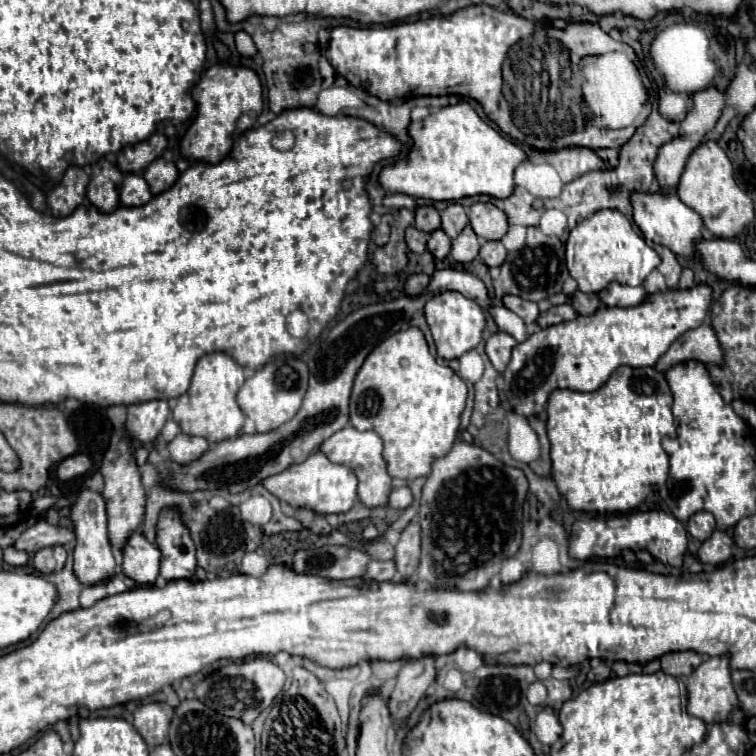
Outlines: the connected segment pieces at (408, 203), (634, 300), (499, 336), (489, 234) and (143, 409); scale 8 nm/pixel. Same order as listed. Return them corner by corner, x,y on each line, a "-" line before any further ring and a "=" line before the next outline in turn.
387,194
382,202
389,209
406,207
409,210
415,211
417,208
414,198
404,194
=
608,284
600,294
600,302
604,306
622,306
622,308
628,308
628,306
636,306
644,300
646,296
646,290
642,286
624,286
624,284
=
496,332
496,334
492,334
488,338
488,342
486,342
486,354
488,354
492,366
498,372
506,370
514,346
516,346
516,340
512,336
508,336
506,332
=
476,202
470,206
470,226
482,240
500,240
508,230
506,214
488,202
=
152,400
138,406
128,406
126,430
132,438
140,440
142,444
148,444
160,434
166,418
168,418
166,400

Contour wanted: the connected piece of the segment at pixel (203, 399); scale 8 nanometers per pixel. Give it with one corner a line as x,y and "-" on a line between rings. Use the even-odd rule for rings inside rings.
212,352
198,360
192,376
192,384
186,394
176,400
172,410
174,420
180,424
182,432
188,436
202,436
208,442
222,442
240,434
244,424
244,414
236,404
236,392
244,384
242,368
226,354

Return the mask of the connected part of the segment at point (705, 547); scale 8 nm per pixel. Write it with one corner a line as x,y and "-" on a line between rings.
716,530
708,540
702,542
698,558
706,566
720,566
730,558
730,552
732,552
732,538
726,532

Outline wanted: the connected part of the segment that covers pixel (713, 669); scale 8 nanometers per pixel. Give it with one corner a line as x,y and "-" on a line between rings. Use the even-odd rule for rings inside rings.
716,656
702,662
686,680
688,712
706,724
724,722
738,706
730,678
730,656

